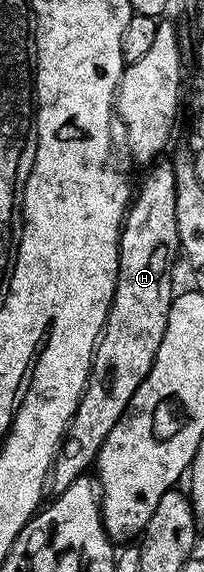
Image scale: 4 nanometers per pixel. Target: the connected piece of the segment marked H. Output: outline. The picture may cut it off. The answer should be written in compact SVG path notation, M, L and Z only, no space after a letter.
M159 158L146 169L143 181L137 184L137 191L123 217L123 227L119 234L119 269L117 270L117 286L113 294L111 309L107 320L103 323L103 334L95 346L95 356L91 359L91 373L87 375L87 385L83 397L79 399L77 410L59 445L59 453L55 455L55 463L51 466L49 488L52 493L64 492L77 478L88 475L89 469L99 456L101 446L105 446L105 438L109 438L109 430L117 426L121 414L129 406L129 398L137 394L137 386L145 382L153 362L157 358L157 350L161 350L161 338L165 338L165 326L169 318L171 301L177 295L175 288L175 259L181 256L179 235L177 234L177 178L175 166L170 159Z

